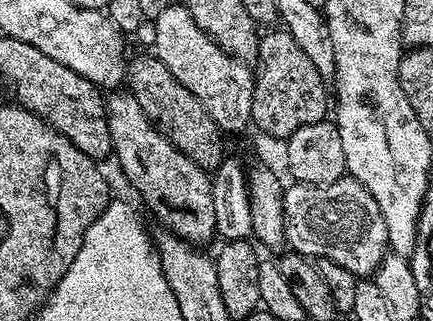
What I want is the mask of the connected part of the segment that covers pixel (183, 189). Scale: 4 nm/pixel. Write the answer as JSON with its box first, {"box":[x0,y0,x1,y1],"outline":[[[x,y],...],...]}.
{"box":[105,91,217,247],"outline":[[[115,91],[106,98],[105,101],[105,116],[107,119],[107,126],[109,127],[109,139],[111,140],[111,147],[113,150],[114,160],[119,160],[119,169],[127,176],[127,181],[133,188],[139,192],[141,200],[147,204],[147,209],[160,221],[162,228],[166,232],[177,235],[182,241],[187,241],[189,244],[196,247],[207,247],[211,240],[216,240],[217,234],[215,232],[215,212],[213,211],[213,191],[211,190],[211,177],[208,170],[202,169],[197,163],[193,163],[193,159],[189,159],[181,151],[177,151],[177,147],[173,147],[173,143],[169,143],[169,139],[165,139],[165,135],[161,135],[161,131],[155,129],[155,125],[145,115],[145,111],[141,111],[141,103],[137,103],[137,99],[129,91]]]}

